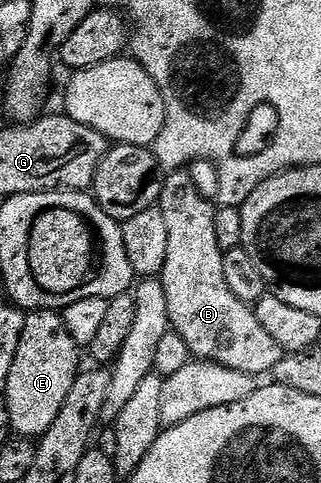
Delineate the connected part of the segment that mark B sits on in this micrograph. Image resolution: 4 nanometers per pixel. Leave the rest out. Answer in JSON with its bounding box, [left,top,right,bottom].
[158,170,284,378]

